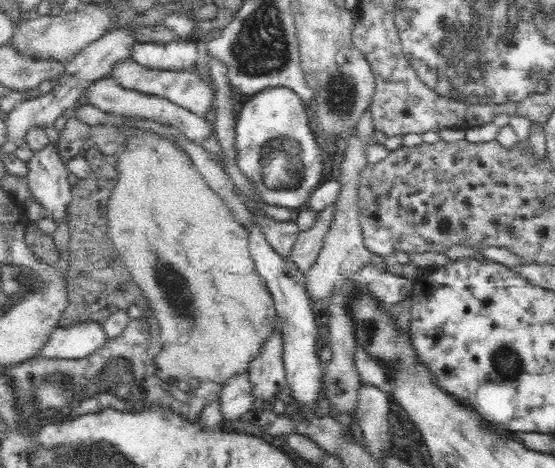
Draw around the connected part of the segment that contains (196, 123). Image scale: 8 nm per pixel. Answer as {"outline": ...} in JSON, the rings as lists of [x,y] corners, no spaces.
{"outline":[[[100,79],[94,82],[87,91],[90,96],[89,102],[96,108],[104,112],[114,113],[125,117],[146,117],[161,121],[166,125],[173,125],[180,128],[182,132],[196,143],[200,144],[212,131],[214,126],[208,124],[205,116],[197,115],[196,113],[173,103],[167,98],[144,94],[136,90],[129,90],[122,87],[118,82],[111,79]]]}

